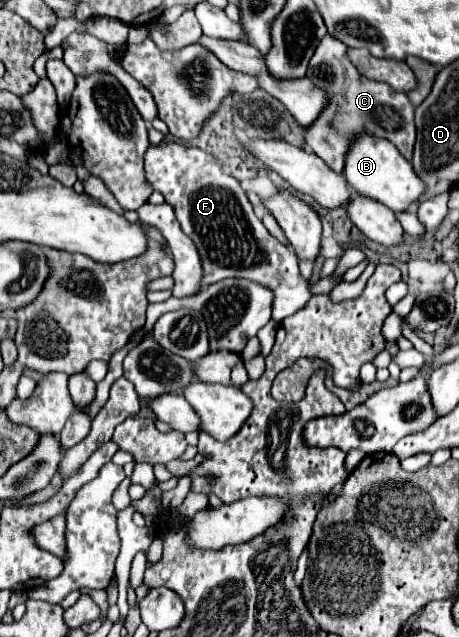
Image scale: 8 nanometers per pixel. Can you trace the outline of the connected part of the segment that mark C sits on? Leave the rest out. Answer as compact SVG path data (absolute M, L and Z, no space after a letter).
M325 35L325 39L319 43L315 55L309 61L307 79L311 79L317 87L327 89L333 95L329 107L321 113L321 119L309 125L309 131L305 133L307 145L327 163L327 167L331 167L335 173L343 173L345 151L349 149L349 141L353 141L353 135L357 133L369 133L389 139L399 149L399 153L407 161L411 161L415 145L415 107L409 103L403 91L395 91L387 83L369 81L359 75L359 71L347 59L345 43L333 39L331 35Z

